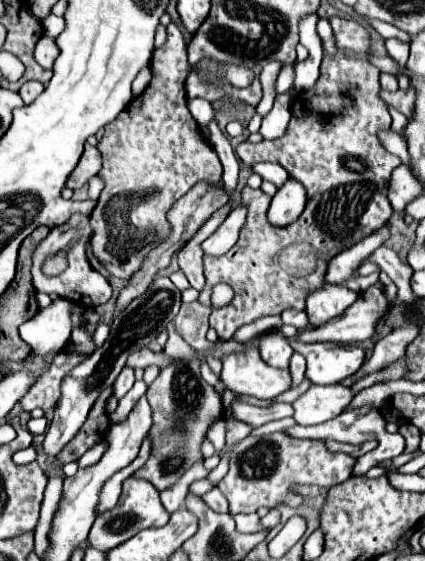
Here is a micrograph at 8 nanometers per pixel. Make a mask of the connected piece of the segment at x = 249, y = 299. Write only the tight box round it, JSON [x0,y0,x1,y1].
[200,18,400,340]

